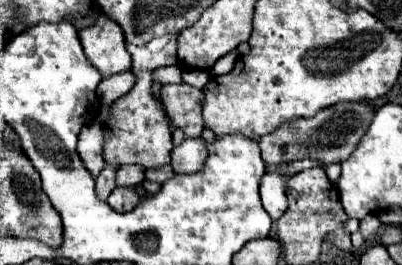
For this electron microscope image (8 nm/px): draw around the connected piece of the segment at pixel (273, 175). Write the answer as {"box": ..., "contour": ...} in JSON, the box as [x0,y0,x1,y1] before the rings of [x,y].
{"box":[261,158,319,220],"contour":[[[311,158],[297,160],[297,162],[291,162],[289,166],[285,166],[281,172],[267,172],[261,178],[261,202],[273,220],[277,220],[287,210],[287,198],[285,198],[287,176],[295,174],[297,170],[305,170],[305,168],[313,168],[313,166],[319,166],[319,162],[315,162]]]}

